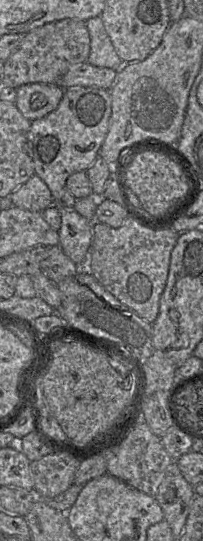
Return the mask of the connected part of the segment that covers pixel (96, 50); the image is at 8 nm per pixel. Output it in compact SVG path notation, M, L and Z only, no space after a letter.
M101 16L86 21L90 36L90 53L87 62L93 66L120 70L125 64L116 53Z

